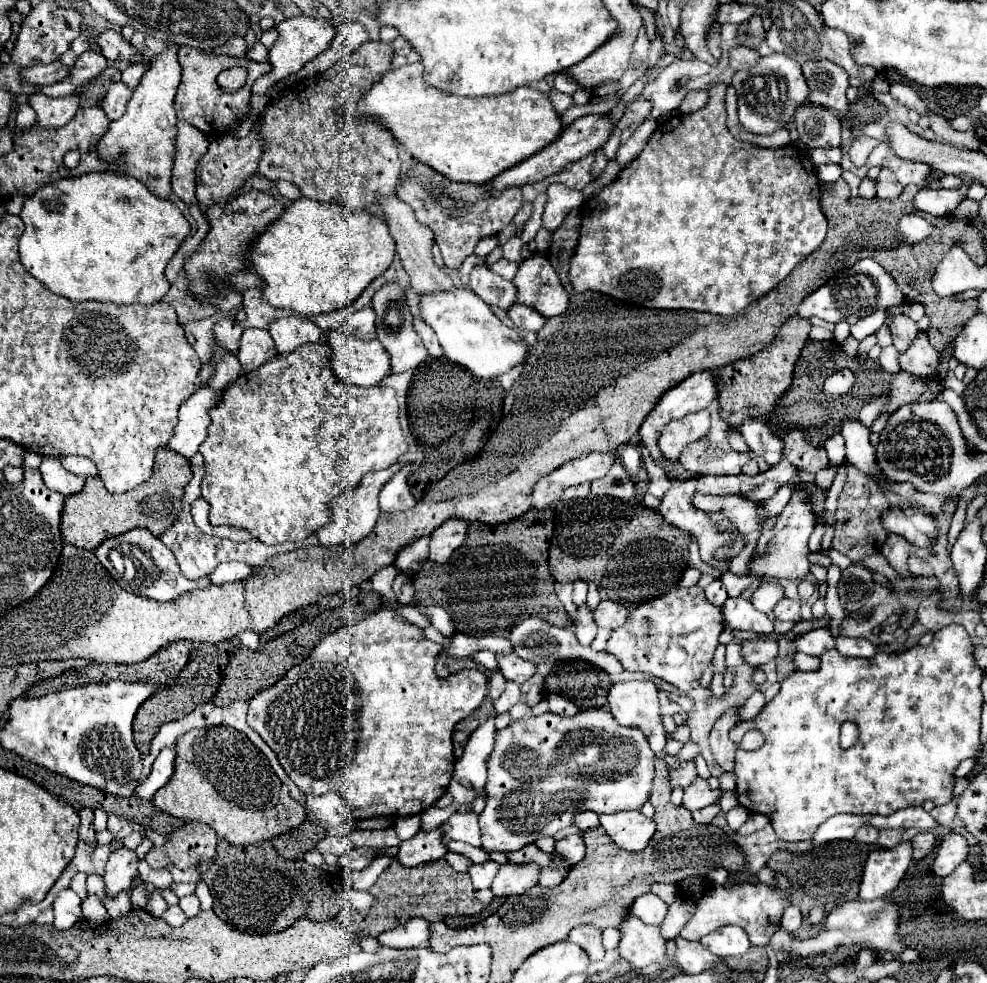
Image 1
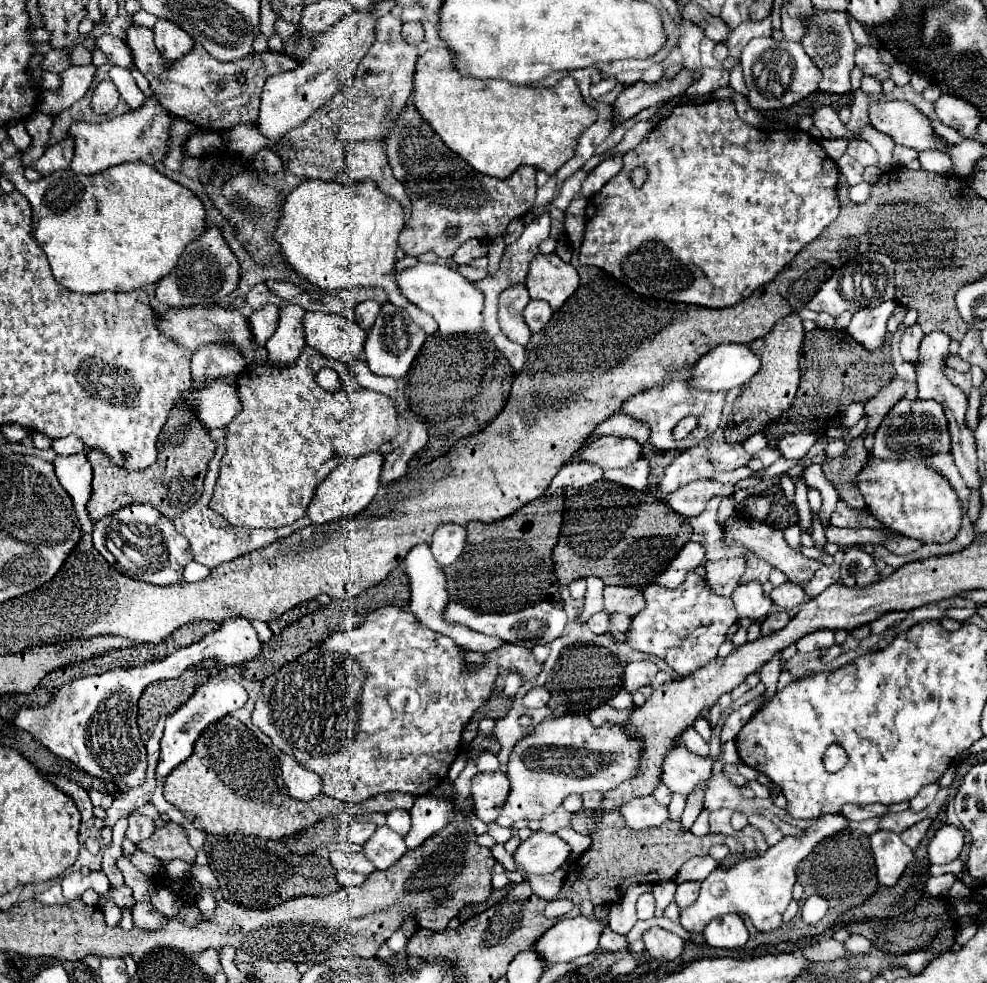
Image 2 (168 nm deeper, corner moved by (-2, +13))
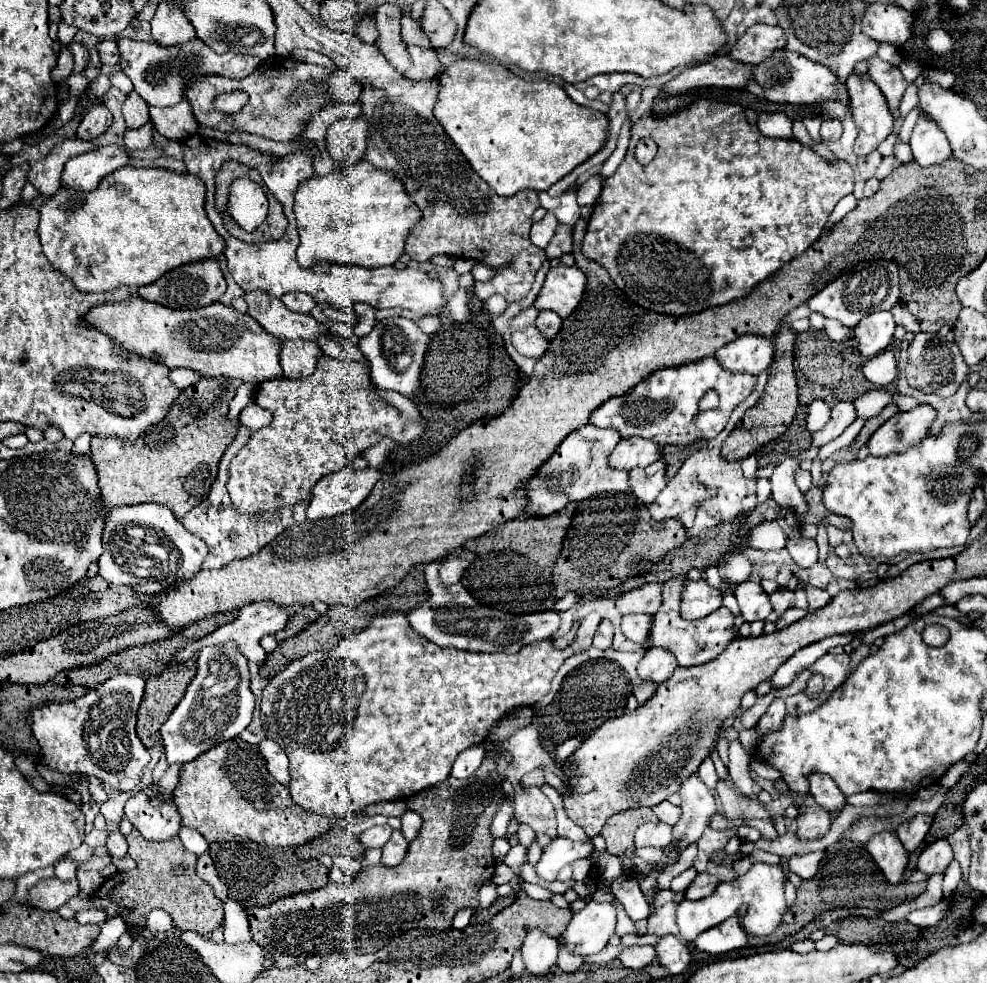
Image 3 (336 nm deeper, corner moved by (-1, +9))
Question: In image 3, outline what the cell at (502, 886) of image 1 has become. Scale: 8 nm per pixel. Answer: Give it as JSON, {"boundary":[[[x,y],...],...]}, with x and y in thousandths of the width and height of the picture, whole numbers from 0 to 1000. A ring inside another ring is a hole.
{"boundary":[[[562,851],[554,862],[550,862],[550,870],[542,880],[542,888],[548,894],[562,896],[568,882],[595,872],[601,866],[601,858],[583,858],[572,851]]]}

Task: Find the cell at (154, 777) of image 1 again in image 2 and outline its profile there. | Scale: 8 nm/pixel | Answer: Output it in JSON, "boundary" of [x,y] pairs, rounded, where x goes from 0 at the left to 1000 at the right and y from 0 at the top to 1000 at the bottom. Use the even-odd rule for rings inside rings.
{"boundary":[[[219,677],[219,681],[221,681],[219,687],[213,687],[209,691],[209,695],[205,695],[186,717],[182,717],[176,725],[170,727],[166,750],[164,750],[164,766],[162,766],[158,790],[168,790],[176,780],[180,780],[182,776],[186,776],[195,768],[197,756],[205,748],[205,744],[209,740],[213,740],[215,736],[219,736],[223,731],[227,731],[235,723],[247,719],[247,715],[251,713],[249,701],[243,695],[239,695],[235,689],[223,689],[223,685],[227,683],[227,679]]]}

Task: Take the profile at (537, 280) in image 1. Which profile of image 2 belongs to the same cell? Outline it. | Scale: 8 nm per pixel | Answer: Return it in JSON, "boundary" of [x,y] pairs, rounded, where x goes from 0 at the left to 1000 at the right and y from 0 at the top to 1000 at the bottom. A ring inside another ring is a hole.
{"boundary":[[[563,257],[545,259],[537,268],[533,288],[537,302],[555,306],[561,316],[575,306],[575,302],[586,294],[586,290],[586,276],[578,268],[571,268]]]}

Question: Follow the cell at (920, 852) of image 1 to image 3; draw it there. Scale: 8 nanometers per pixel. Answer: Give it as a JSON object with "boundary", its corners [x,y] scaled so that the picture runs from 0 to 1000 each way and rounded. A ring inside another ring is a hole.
{"boundary":[[[927,829],[909,841],[909,851],[921,868],[925,868],[935,858],[935,854],[943,841],[943,835],[945,833],[941,829]]]}

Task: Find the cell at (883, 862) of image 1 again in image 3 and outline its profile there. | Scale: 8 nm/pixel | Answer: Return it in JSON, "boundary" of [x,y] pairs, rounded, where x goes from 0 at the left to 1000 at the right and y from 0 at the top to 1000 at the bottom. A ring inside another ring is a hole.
{"boundary":[[[893,845],[878,856],[878,866],[882,868],[884,876],[897,888],[899,896],[909,900],[915,892],[915,886],[921,876],[921,868],[915,864],[913,856],[905,845]]]}

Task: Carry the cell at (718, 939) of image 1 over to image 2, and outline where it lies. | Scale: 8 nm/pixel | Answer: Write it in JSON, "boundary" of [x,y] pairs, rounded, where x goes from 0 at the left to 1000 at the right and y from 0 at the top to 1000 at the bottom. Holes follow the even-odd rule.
{"boundary":[[[732,931],[715,941],[711,947],[715,961],[729,965],[748,965],[758,957],[758,945],[750,931]]]}

